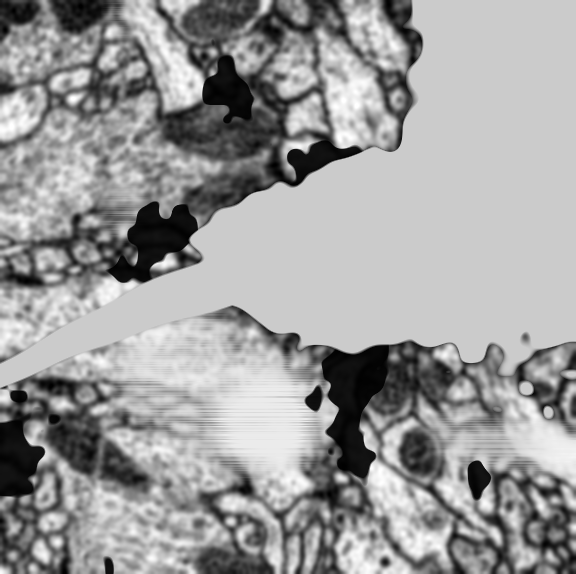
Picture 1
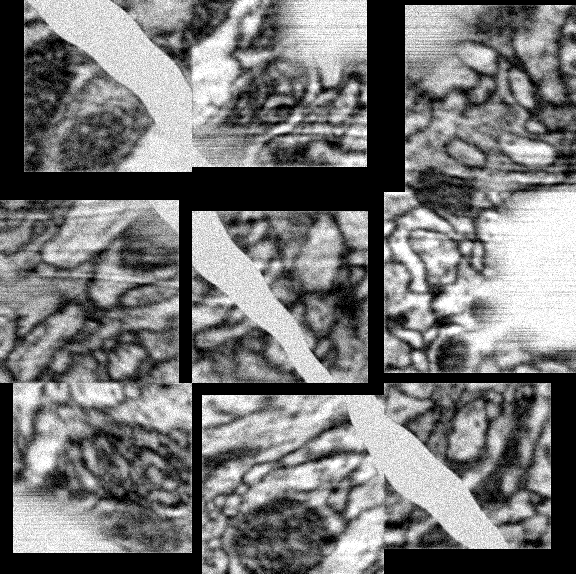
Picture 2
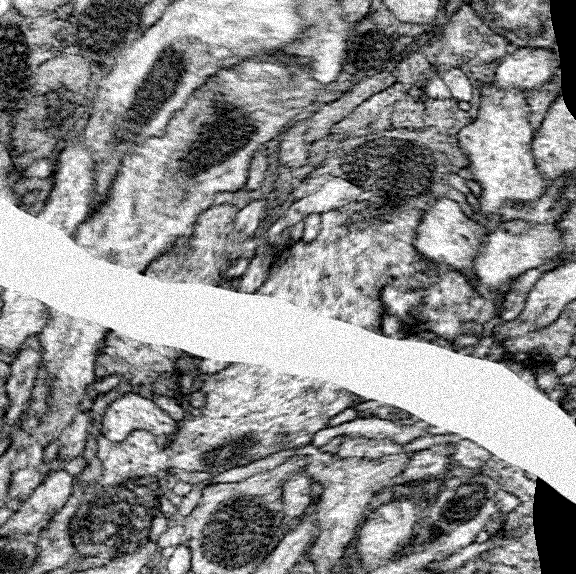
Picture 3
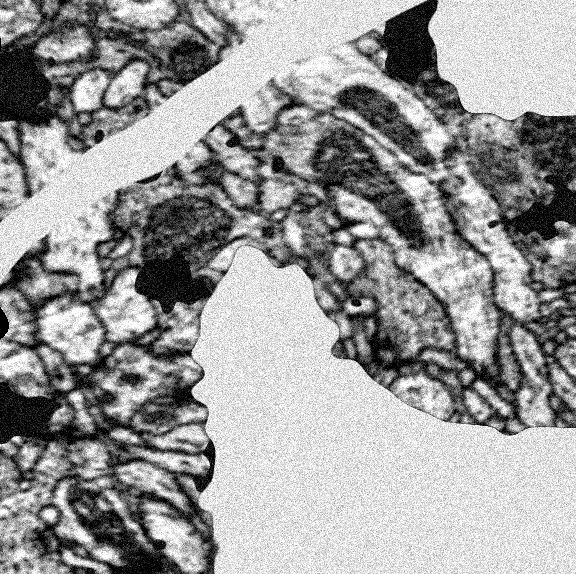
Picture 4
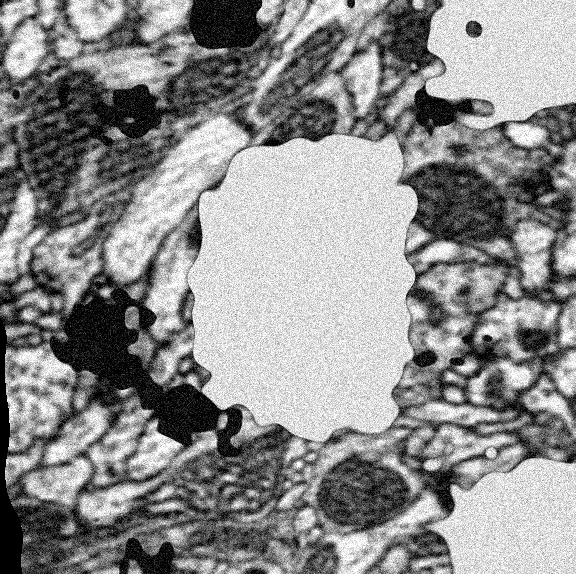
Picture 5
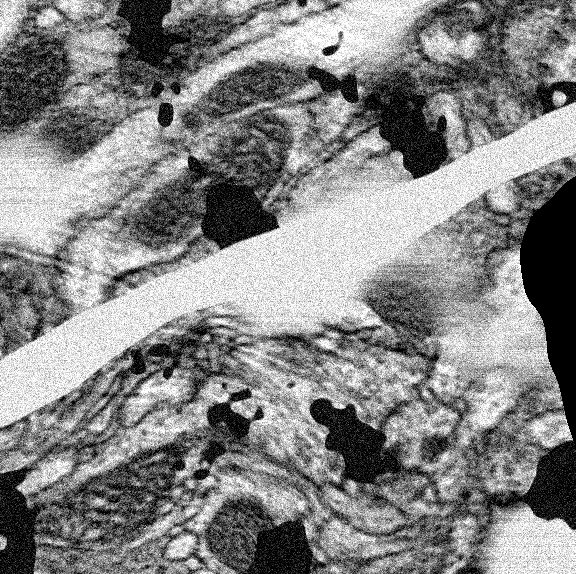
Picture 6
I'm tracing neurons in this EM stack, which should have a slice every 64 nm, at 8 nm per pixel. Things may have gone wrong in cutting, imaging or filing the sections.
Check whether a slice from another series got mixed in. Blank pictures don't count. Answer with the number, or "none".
1

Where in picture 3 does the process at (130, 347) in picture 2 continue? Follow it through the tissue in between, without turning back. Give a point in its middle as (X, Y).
(73, 444)

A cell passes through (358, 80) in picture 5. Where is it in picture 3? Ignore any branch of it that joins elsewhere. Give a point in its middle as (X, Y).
(321, 51)

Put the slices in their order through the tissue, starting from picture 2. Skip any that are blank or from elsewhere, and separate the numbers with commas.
2, 5, 6, 4, 3

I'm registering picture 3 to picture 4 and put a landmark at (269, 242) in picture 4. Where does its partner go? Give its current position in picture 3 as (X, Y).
(304, 185)

